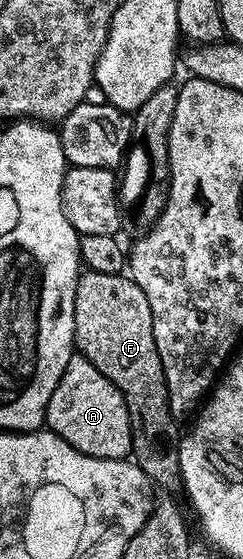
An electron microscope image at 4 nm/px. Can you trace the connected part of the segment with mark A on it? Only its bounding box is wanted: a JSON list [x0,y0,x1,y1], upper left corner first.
[46,355,132,461]

